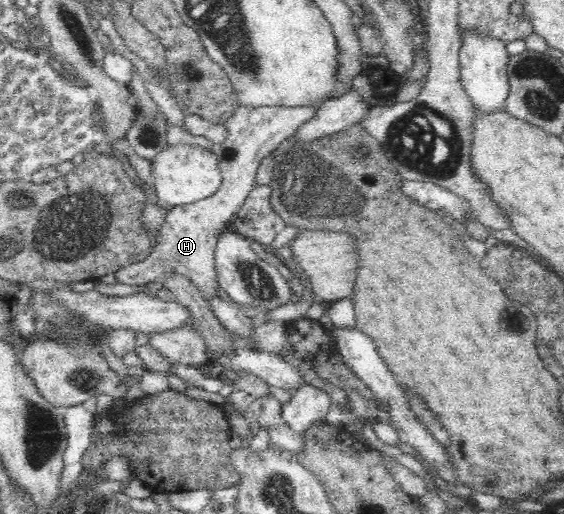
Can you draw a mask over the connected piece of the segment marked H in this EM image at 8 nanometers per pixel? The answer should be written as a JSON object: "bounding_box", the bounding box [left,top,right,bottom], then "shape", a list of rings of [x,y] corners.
{"bounding_box":[116,103,317,299],"shape":[[[237,103],[237,107],[225,123],[228,129],[227,139],[213,146],[222,173],[219,189],[205,199],[172,206],[163,225],[163,231],[159,235],[157,247],[151,250],[150,256],[143,261],[116,271],[116,281],[139,286],[155,281],[167,270],[175,270],[187,276],[202,294],[210,299],[217,298],[220,287],[214,258],[217,236],[235,218],[246,197],[256,185],[256,173],[263,158],[277,150],[283,141],[289,140],[294,131],[303,125],[317,108],[251,107]]]}

